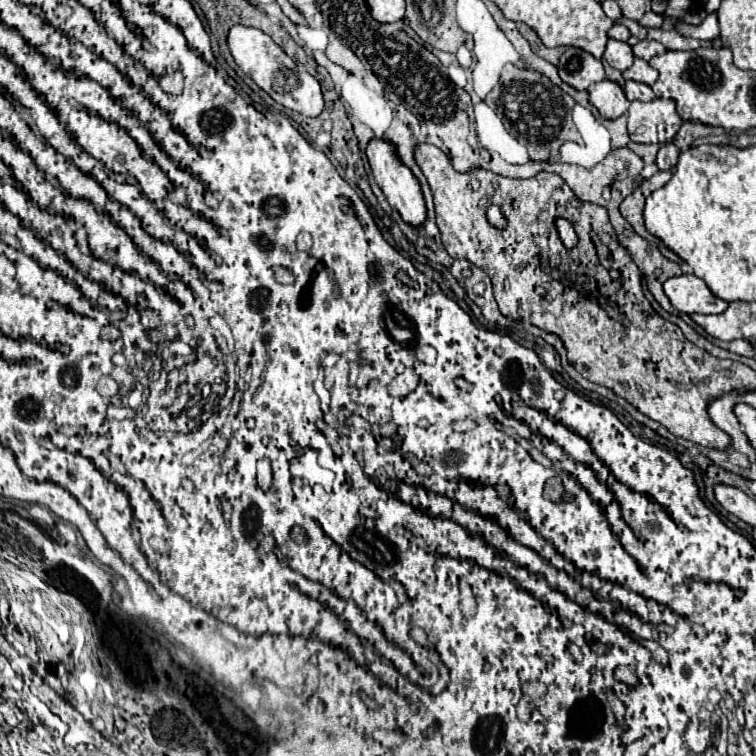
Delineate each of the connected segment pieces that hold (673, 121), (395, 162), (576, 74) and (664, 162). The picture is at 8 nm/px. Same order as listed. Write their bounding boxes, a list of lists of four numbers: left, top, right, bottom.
[[627,99,683,143],[365,137,427,229],[557,47,605,89],[655,143,679,171]]

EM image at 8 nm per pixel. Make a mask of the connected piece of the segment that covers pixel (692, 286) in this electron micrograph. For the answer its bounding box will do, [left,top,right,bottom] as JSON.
[663,275,727,313]

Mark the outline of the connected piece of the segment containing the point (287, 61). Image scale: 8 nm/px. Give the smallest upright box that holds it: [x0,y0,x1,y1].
[227,25,323,117]

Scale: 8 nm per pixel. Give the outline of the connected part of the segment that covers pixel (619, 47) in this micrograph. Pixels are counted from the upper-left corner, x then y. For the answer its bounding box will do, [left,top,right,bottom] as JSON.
[603,39,633,71]

